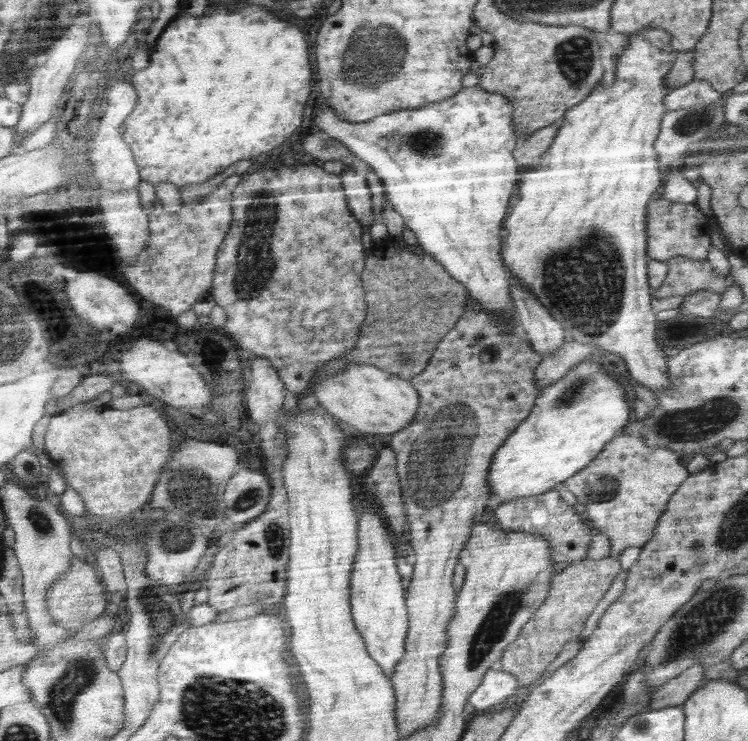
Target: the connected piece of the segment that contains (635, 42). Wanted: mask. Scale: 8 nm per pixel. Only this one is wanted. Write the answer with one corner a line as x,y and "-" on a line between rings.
648,27
628,36
628,45
617,55
612,85
598,86
584,102
566,112
546,153
534,170
524,174
518,187
520,200
506,218
507,234
502,242
506,270
536,295
542,307
570,334
569,339
594,345
601,354
608,351
620,356
634,381
651,391
668,390
671,384
668,356
656,346
654,338
656,312
652,312
650,306
646,222
649,222
648,202
662,186
656,141
665,114
669,112
664,99
671,90
666,87
665,77
680,56
674,50
673,37
658,27

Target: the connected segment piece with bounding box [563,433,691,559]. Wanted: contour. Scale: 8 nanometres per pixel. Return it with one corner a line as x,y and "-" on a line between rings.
633,433
614,438
588,466
563,483
586,505
586,521
595,534
608,536
609,556
618,559
622,550
642,548
652,540
673,494
690,475
680,454
651,447
640,433

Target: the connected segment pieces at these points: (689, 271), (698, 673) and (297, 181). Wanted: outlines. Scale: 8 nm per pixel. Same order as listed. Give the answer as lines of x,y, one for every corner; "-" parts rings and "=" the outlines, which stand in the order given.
676,256
666,261
669,276
660,287
654,289
654,298
685,296
698,290
724,294
732,283
730,276
718,276
707,260
694,260
=
702,663
686,669
686,672
655,690
648,709
654,711
670,706
682,706
683,702
701,685
703,678
704,667
702,667
=
316,165
289,166
278,170
263,170
255,174
245,174
244,180
232,191
232,223
224,237
224,241
218,247
216,256
216,272
214,272
214,300
226,313
227,319
222,332
232,336
236,340
241,352
245,355
262,355
270,360
270,366
276,369
276,373
285,384
286,392
293,392
300,398
302,390
311,382
318,366
332,361
334,357
340,357
354,349
359,336
366,312
364,302
364,288
360,284
360,272
364,268
364,244
360,240
362,228
358,219
350,214
350,206
346,206
346,196
342,190
343,183
336,174
329,174

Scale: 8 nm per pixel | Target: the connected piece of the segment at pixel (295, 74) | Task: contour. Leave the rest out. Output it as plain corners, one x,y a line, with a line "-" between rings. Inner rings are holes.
249,5
238,12
230,12
230,10
212,10
206,16
200,15
200,18
190,18
190,16
180,16
178,20
174,20
164,36
160,38
152,51
150,58
150,66
144,70
130,72
128,78
131,80
138,92
140,92
140,104
134,113
126,118
128,124
126,134
126,142
134,148
136,152
136,160
142,168
142,176
146,180
152,180
154,184
158,182
172,182
181,190
182,186
189,184
200,184
212,179
218,172
222,172
222,168
228,168
230,164
238,162
238,160
248,160
252,156
258,156
262,152
270,152
276,146
280,146
286,138
290,138
290,134
300,126
302,122
302,114
304,114
304,106
306,100
310,96
312,90
312,66
310,66
310,52
308,52
308,42
306,42
306,32
300,24
296,22
288,22
282,18
282,12
270,12
270,8
261,5

